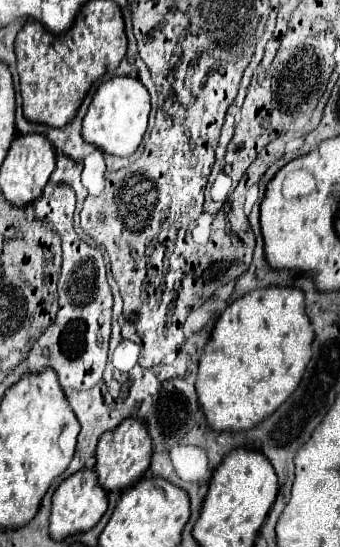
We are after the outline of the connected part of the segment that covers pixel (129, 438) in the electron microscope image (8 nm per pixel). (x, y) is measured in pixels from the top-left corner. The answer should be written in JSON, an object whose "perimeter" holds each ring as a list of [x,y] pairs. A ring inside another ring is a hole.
{"perimeter":[[[126,418],[114,430],[100,436],[96,446],[96,474],[98,482],[104,490],[124,490],[136,484],[144,472],[148,470],[152,458],[152,442],[148,436],[148,428],[138,418]]]}

